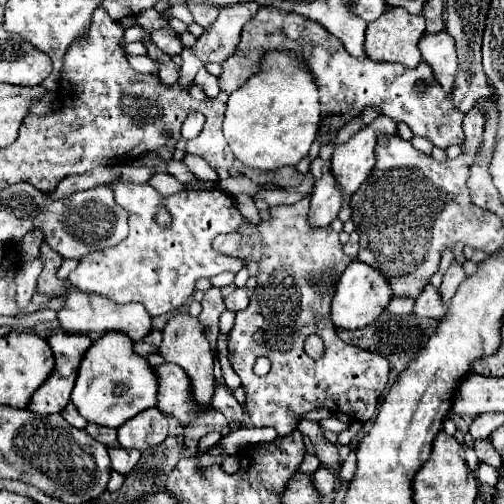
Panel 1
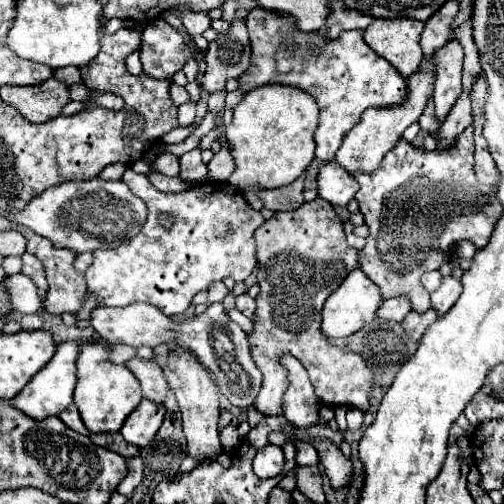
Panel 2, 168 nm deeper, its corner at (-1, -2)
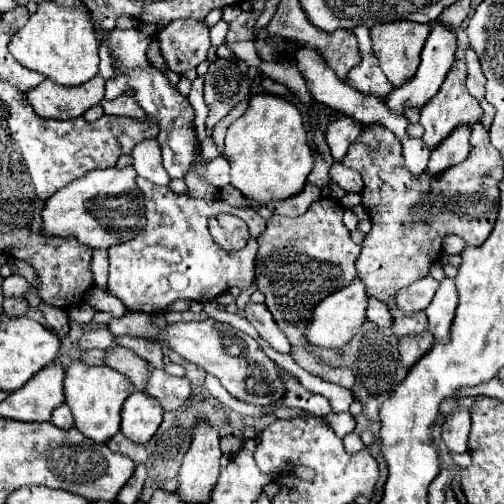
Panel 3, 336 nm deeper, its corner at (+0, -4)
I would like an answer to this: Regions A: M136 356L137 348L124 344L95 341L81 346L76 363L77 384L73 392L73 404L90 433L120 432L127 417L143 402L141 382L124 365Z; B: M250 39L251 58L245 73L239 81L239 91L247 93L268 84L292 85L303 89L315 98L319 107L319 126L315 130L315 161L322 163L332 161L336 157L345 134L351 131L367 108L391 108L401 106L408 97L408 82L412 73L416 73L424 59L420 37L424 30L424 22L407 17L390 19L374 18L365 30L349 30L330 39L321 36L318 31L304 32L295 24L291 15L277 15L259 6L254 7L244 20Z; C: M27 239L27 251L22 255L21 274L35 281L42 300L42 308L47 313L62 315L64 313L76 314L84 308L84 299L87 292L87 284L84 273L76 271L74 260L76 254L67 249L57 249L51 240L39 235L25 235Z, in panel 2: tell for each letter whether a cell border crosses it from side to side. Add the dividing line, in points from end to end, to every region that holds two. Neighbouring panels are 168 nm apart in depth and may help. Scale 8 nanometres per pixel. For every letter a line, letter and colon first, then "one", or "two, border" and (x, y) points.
A: two, border (112, 345), (109, 348), (109, 358), (116, 363), (123, 364)
B: two, border (364, 30), (362, 35), (364, 42), (377, 54), (386, 58), (406, 78)
C: two, border (29, 253), (33, 253), (42, 264), (47, 283), (43, 300)

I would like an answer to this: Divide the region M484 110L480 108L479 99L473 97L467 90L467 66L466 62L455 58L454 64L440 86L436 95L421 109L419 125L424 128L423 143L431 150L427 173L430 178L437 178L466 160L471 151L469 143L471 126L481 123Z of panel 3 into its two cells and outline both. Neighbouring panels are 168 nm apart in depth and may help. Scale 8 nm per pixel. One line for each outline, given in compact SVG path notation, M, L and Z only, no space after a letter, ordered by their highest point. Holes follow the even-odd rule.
M455 58L454 64L452 64L450 72L448 72L439 91L421 109L419 125L424 128L421 139L430 150L434 150L435 147L440 146L440 143L445 142L450 134L457 130L457 127L474 126L476 123L481 123L483 113L484 110L480 108L479 99L473 97L467 90L466 62Z
M460 126L454 130L453 134L440 143L439 147L431 150L427 173L430 178L437 178L445 174L446 170L451 169L466 160L471 151L469 143L471 137L471 126Z

